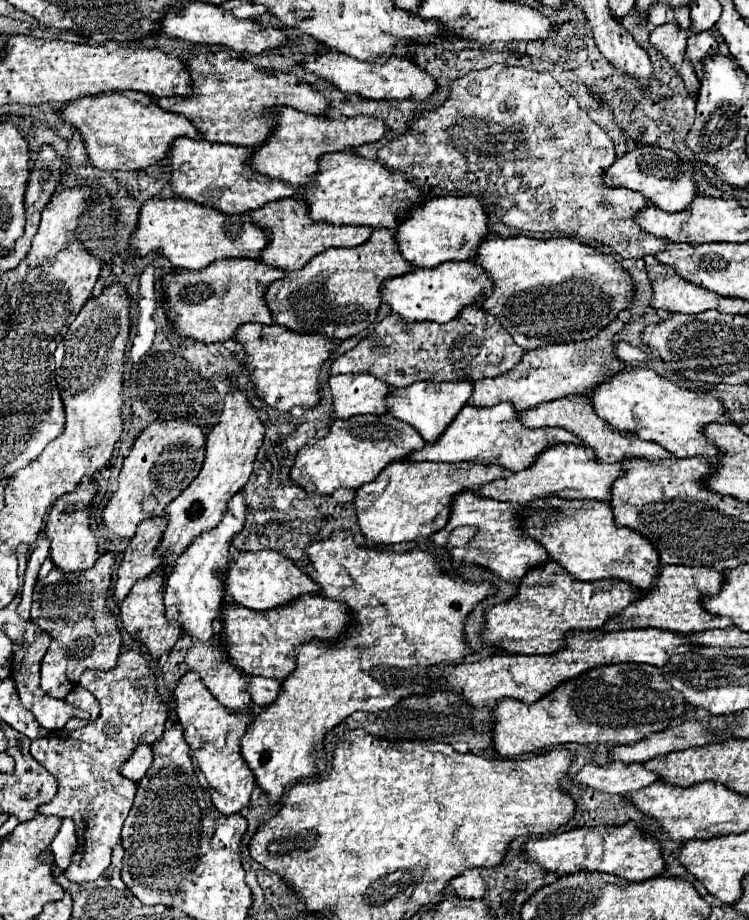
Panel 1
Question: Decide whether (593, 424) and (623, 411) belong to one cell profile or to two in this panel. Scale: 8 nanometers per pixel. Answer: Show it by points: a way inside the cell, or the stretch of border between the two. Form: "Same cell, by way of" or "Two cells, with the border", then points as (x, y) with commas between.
Two cells, with the border (588, 395), (589, 399), (592, 400), (594, 410), (606, 422), (609, 422), (610, 426), (621, 431), (632, 432), (638, 438), (650, 441)

